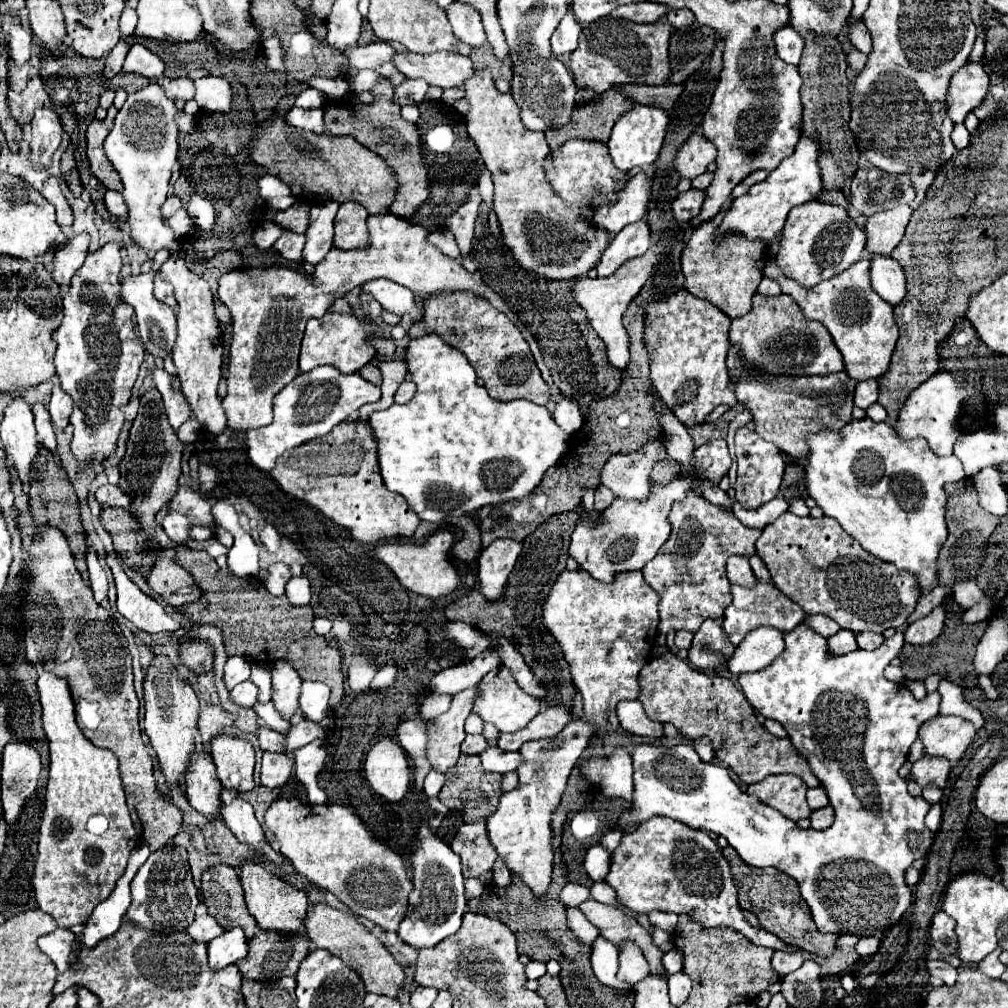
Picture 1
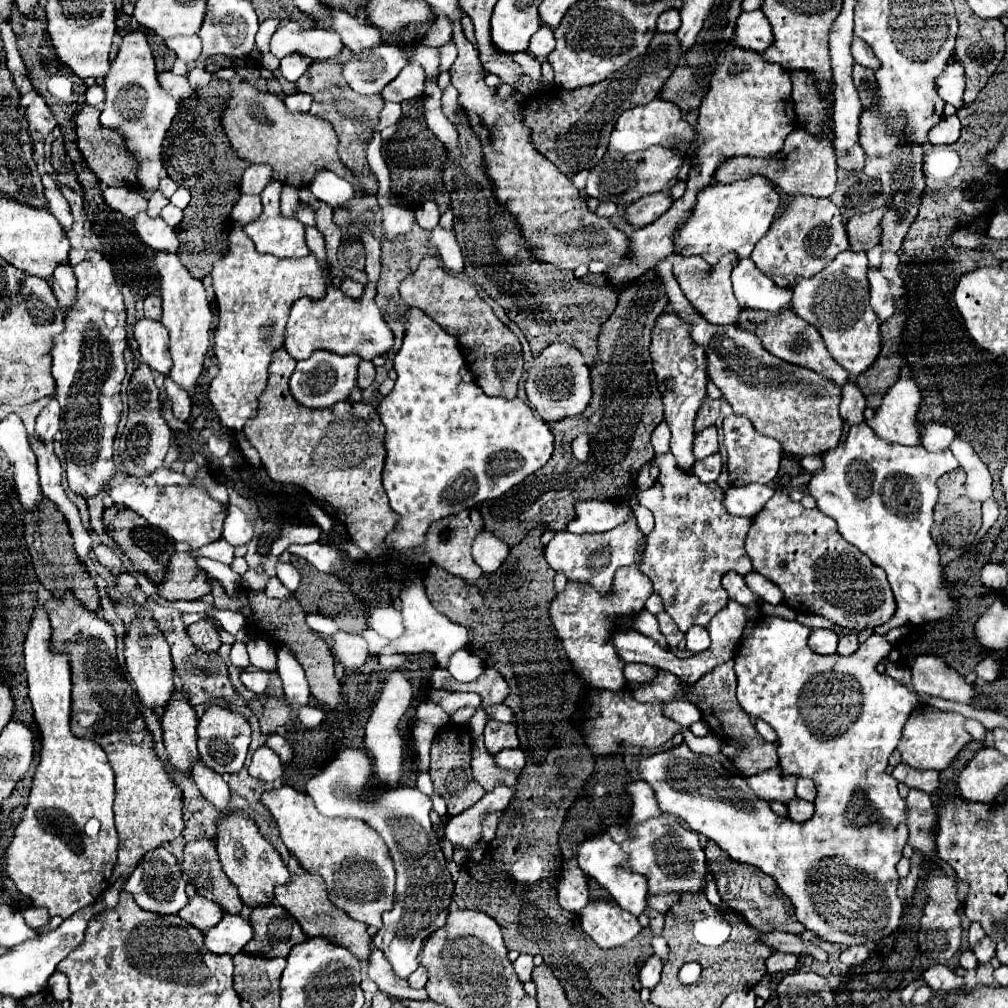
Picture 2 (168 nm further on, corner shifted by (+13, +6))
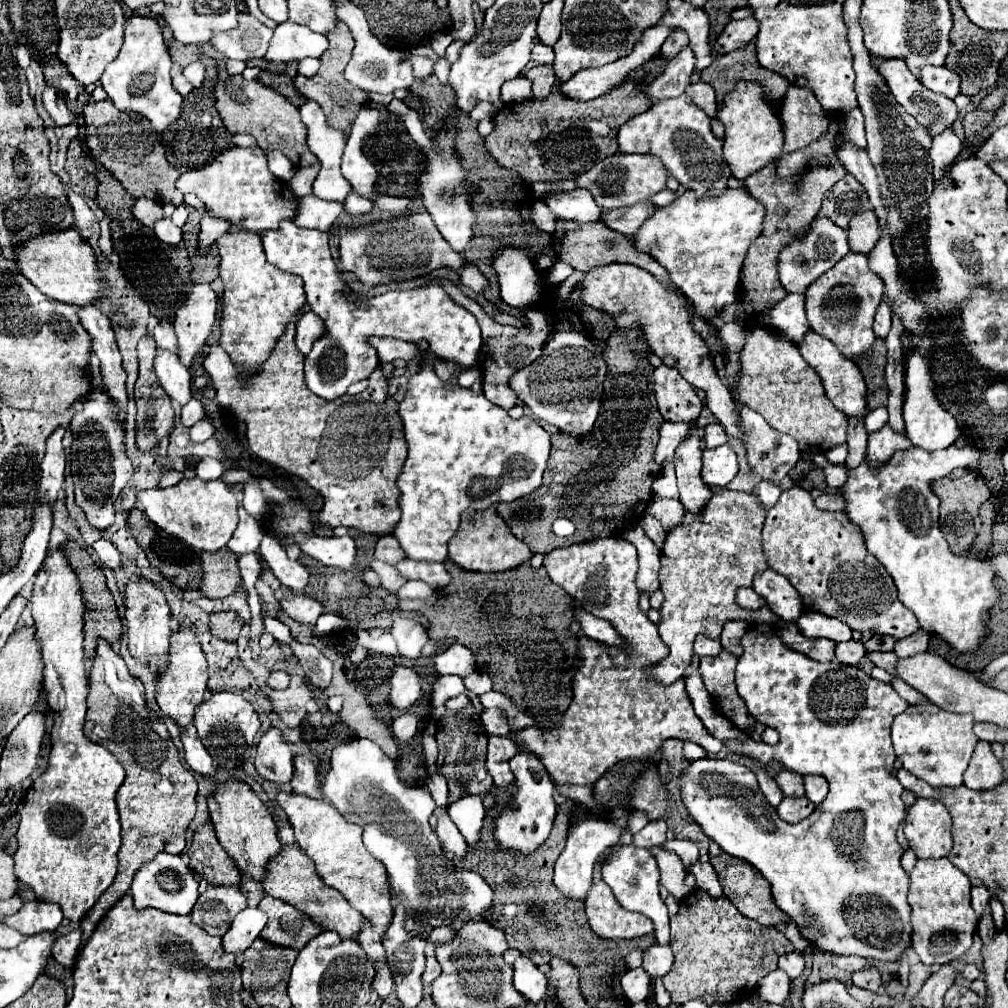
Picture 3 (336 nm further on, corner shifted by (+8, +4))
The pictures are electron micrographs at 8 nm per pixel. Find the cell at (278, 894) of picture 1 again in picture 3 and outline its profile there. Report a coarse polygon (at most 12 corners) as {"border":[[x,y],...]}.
{"border":[[242,781],[214,787],[216,837],[262,881],[280,851],[268,807]]}

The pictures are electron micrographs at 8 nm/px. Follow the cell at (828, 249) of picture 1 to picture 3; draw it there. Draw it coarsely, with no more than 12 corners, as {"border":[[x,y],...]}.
{"border":[[816,217],[778,257],[788,293],[834,267],[850,247],[846,231]]}

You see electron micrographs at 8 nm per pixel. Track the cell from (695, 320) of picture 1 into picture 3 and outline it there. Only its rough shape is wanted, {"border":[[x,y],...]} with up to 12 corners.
{"border":[[700,433],[676,449],[680,503],[700,515],[712,497],[700,477]]}

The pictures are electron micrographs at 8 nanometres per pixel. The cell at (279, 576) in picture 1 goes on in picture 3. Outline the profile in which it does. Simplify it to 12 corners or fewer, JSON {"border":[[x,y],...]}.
{"border":[[294,593],[282,609],[298,623],[316,625],[322,605]]}

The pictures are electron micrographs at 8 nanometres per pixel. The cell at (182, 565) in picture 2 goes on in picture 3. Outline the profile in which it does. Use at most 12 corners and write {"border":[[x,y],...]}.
{"border":[[228,547],[202,553],[200,591],[228,597],[242,585],[238,557]]}

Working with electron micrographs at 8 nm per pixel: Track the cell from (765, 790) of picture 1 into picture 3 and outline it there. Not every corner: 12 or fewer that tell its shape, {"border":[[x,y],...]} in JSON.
{"border":[[782,771],[776,781],[786,797],[804,795],[802,775]]}

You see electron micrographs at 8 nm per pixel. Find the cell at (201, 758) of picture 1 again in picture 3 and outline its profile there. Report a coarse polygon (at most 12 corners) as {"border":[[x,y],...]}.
{"border":[[192,627],[170,635],[156,701],[190,729],[208,681]]}

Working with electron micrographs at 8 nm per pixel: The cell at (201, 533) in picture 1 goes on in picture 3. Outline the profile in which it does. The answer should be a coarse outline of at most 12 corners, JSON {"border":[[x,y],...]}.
{"border":[[182,479],[138,493],[156,527],[220,551],[238,525],[222,479]]}

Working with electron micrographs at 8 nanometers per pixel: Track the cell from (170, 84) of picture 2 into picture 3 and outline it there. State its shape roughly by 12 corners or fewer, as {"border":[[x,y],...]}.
{"border":[[178,71],[172,77],[174,89],[186,97],[193,90],[186,77]]}

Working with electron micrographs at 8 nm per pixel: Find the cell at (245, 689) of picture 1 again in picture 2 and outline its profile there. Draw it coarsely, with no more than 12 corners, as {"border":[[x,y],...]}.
{"border":[[241,671],[241,683],[257,695],[265,691],[269,673]]}

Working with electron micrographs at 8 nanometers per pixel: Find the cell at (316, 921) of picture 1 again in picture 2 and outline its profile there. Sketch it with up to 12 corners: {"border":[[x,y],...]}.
{"border":[[301,871],[275,899],[307,937],[321,935],[367,963],[363,923],[329,901],[325,883]]}

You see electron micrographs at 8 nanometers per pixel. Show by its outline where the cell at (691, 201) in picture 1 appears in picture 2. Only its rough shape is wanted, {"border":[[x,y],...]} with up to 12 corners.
{"border":[[667,193],[645,195],[625,209],[633,227],[659,219],[671,205]]}

